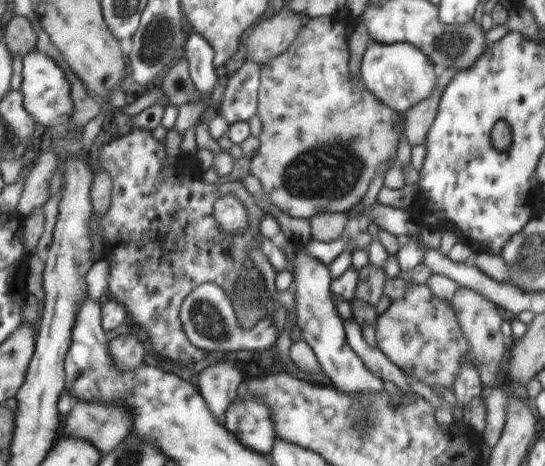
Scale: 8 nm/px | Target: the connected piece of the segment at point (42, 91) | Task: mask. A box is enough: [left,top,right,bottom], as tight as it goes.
[21,50,73,129]

